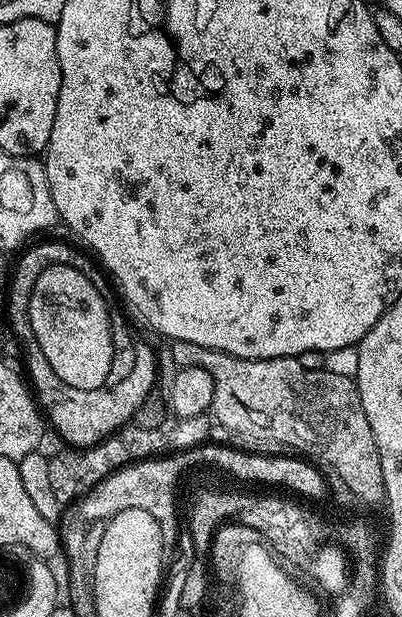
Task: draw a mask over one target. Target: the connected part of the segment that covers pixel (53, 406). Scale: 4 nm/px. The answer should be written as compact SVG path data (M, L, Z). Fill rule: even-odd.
M142 342L135 343L134 349L136 362L132 365L128 378L123 378L115 384L107 384L105 388L70 392L70 387L62 388L62 380L46 380L46 364L42 364L44 350L40 350L40 346L20 348L22 360L30 356L30 363L24 366L24 372L36 397L36 403L44 413L49 427L51 424L58 431L55 433L66 443L74 445L75 448L90 448L93 444L99 444L101 440L107 440L113 432L125 429L125 424L141 410L142 403L145 405L149 401L160 375L156 352Z

